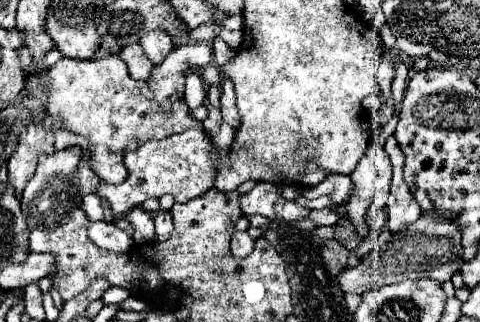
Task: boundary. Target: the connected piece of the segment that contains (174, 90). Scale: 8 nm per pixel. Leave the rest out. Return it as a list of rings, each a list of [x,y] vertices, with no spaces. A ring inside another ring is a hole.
[[[192,43],[178,47],[170,53],[170,57],[164,61],[164,65],[156,65],[152,69],[152,75],[148,81],[136,81],[128,75],[124,61],[118,55],[108,55],[104,59],[96,61],[78,61],[62,57],[56,65],[52,65],[48,71],[34,75],[26,81],[26,91],[32,95],[34,91],[42,89],[48,93],[48,99],[44,103],[46,115],[54,117],[60,123],[60,129],[78,133],[88,139],[88,147],[84,147],[84,155],[88,155],[88,163],[92,171],[106,183],[120,183],[128,175],[122,163],[124,149],[136,149],[136,145],[142,145],[150,139],[164,139],[168,135],[186,131],[186,129],[202,129],[202,123],[192,119],[188,113],[188,107],[184,103],[184,71],[192,65],[208,65],[212,63],[212,49],[206,47],[208,43]]]

